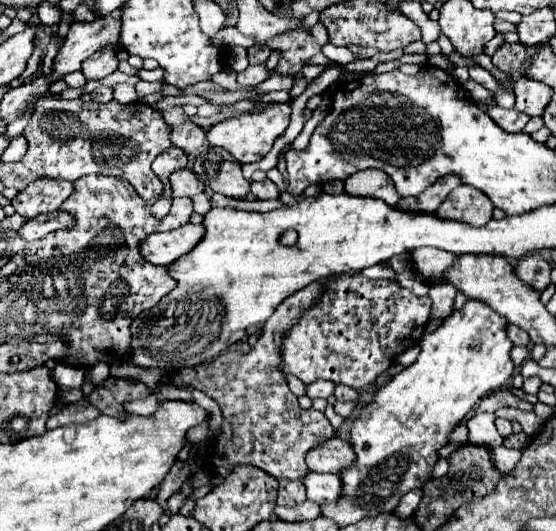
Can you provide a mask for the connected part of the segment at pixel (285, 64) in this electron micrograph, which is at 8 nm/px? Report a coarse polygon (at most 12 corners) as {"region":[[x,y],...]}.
{"region":[[326,27],[274,35],[266,45],[282,51],[276,73],[296,75],[328,41]]}

